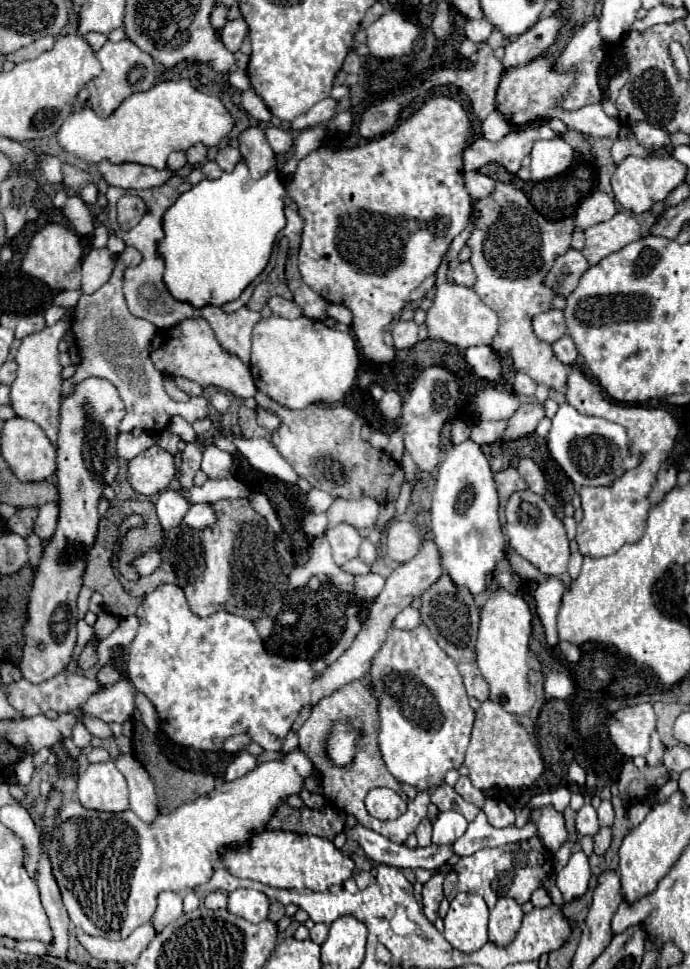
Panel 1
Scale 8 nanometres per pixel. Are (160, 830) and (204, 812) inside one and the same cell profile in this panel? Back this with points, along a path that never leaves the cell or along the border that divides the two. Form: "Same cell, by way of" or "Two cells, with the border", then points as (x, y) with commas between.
Same cell, by way of (182, 816)

